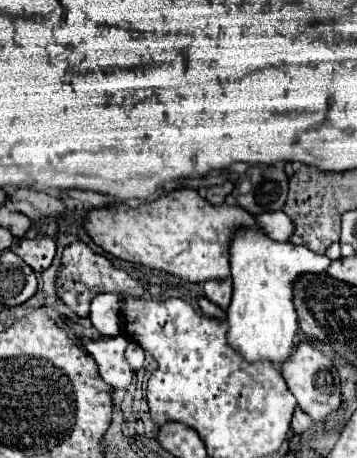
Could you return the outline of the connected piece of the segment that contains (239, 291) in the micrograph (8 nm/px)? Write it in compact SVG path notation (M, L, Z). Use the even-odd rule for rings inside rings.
M240 232L230 246L230 266L234 296L226 310L228 346L234 348L246 362L268 360L276 368L292 356L296 348L298 320L292 304L292 282L302 272L324 272L332 260L322 254L310 252L306 246L280 244L260 232Z

